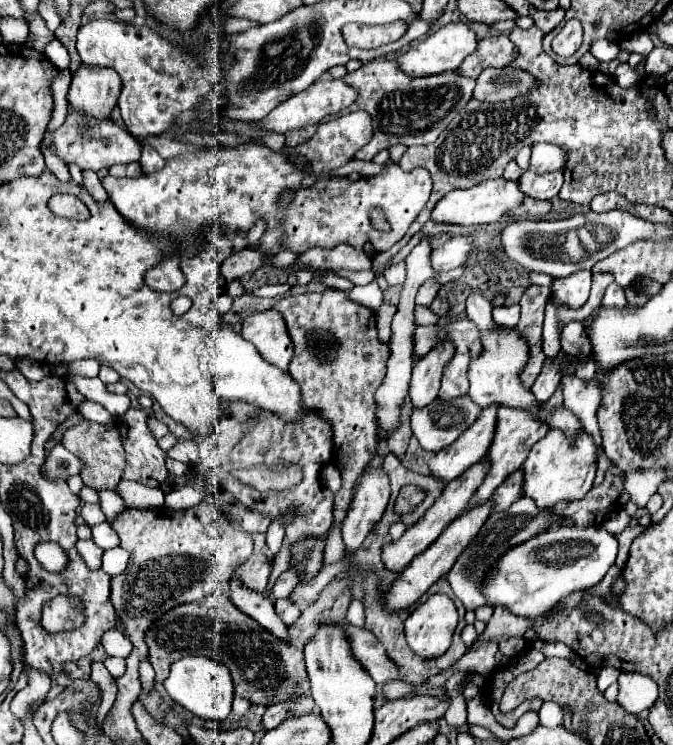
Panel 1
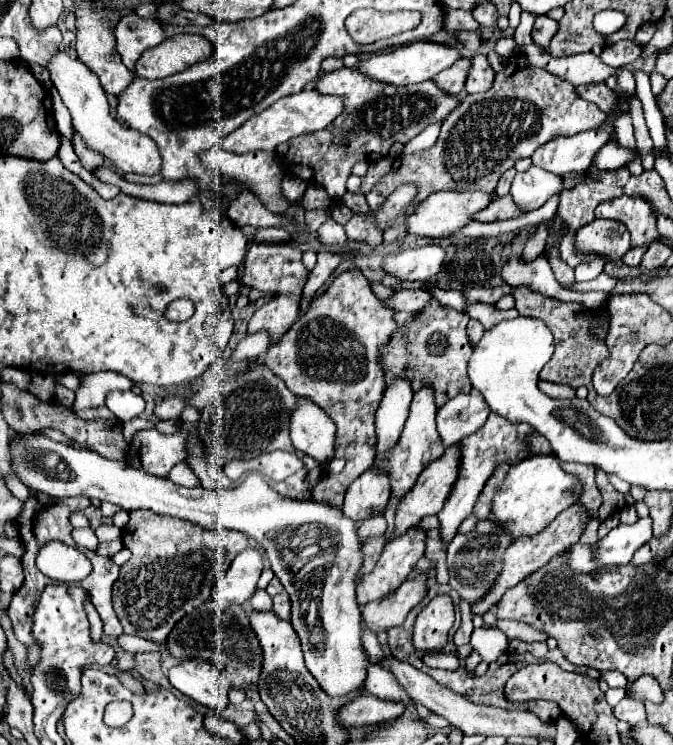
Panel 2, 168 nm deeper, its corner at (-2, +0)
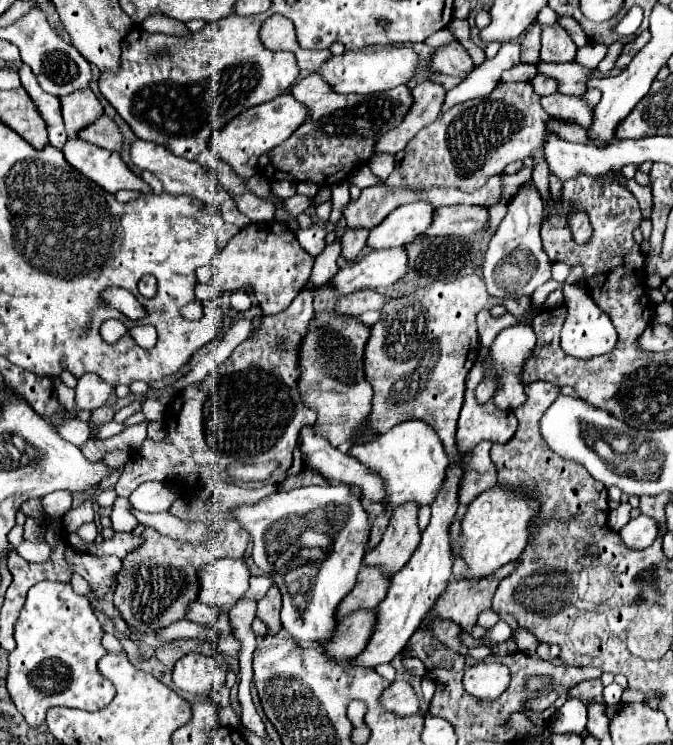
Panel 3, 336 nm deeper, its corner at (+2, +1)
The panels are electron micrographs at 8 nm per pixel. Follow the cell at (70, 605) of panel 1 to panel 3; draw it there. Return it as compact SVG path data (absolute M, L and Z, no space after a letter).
M38 582L30 588L22 614L16 622L16 650L8 656L8 694L14 700L18 712L26 718L30 726L40 726L46 718L46 710L52 706L68 706L82 710L100 710L108 706L115 696L115 687L98 672L100 654L104 648L100 644L104 630L94 616L90 602L86 596L80 596L72 590L70 584L64 582Z

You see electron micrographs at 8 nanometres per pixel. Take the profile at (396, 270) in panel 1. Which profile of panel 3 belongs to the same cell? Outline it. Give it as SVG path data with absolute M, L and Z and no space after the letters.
M482 310L478 314L478 330L480 330L480 344L482 346L492 346L494 338L500 334L500 330L514 326L518 320L512 314L504 314L502 318L492 318L490 312Z

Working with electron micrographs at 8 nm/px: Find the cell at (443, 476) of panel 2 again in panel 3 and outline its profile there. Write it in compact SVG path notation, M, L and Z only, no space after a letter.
M408 502L394 510L390 526L384 532L380 544L374 550L366 552L364 566L374 566L388 578L404 568L422 538L416 524L416 510L418 506L414 502Z

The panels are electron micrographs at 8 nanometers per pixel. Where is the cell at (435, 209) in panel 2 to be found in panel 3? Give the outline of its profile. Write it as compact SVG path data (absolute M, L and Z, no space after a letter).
M424 202L404 204L392 210L378 226L370 230L366 246L370 246L372 250L406 246L416 236L424 234L424 230L432 222L432 214L434 214L434 208Z

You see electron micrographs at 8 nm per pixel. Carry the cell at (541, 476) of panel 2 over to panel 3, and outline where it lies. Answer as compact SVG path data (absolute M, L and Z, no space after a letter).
M500 490L482 492L468 506L460 520L460 538L452 542L452 554L466 562L462 578L486 578L504 564L514 562L520 556L520 550L524 550L524 542L528 542L528 518L532 518L532 504L528 498L512 498L512 494L500 494Z

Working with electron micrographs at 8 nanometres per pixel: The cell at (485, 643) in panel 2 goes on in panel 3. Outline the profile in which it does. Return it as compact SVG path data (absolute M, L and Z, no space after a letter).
M500 620L496 626L492 626L490 630L488 630L488 636L484 638L484 640L494 640L494 642L504 642L504 640L508 640L510 638L510 634L512 634L512 628L504 622L504 620Z

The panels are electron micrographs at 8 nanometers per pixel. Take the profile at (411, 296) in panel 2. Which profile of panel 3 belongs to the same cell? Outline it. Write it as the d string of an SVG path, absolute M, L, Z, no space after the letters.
M360 290L356 294L350 294L350 296L344 296L342 300L336 302L334 310L338 314L348 314L348 316L358 316L366 310L380 310L384 306L386 298L380 296L378 292L374 290Z

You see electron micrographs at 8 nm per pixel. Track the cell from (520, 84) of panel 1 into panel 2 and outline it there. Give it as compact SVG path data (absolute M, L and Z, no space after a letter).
M474 55L472 57L472 69L466 79L466 91L468 93L484 93L494 83L494 69L490 67L486 55Z

